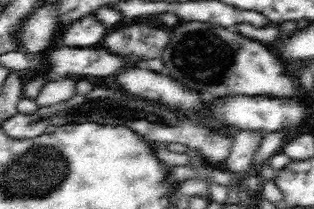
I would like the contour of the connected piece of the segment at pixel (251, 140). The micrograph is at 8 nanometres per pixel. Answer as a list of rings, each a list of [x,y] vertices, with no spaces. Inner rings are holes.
[[[236,130],[233,134],[229,155],[223,163],[216,165],[217,169],[243,175],[251,167],[253,153],[255,153],[264,136],[265,131]]]

